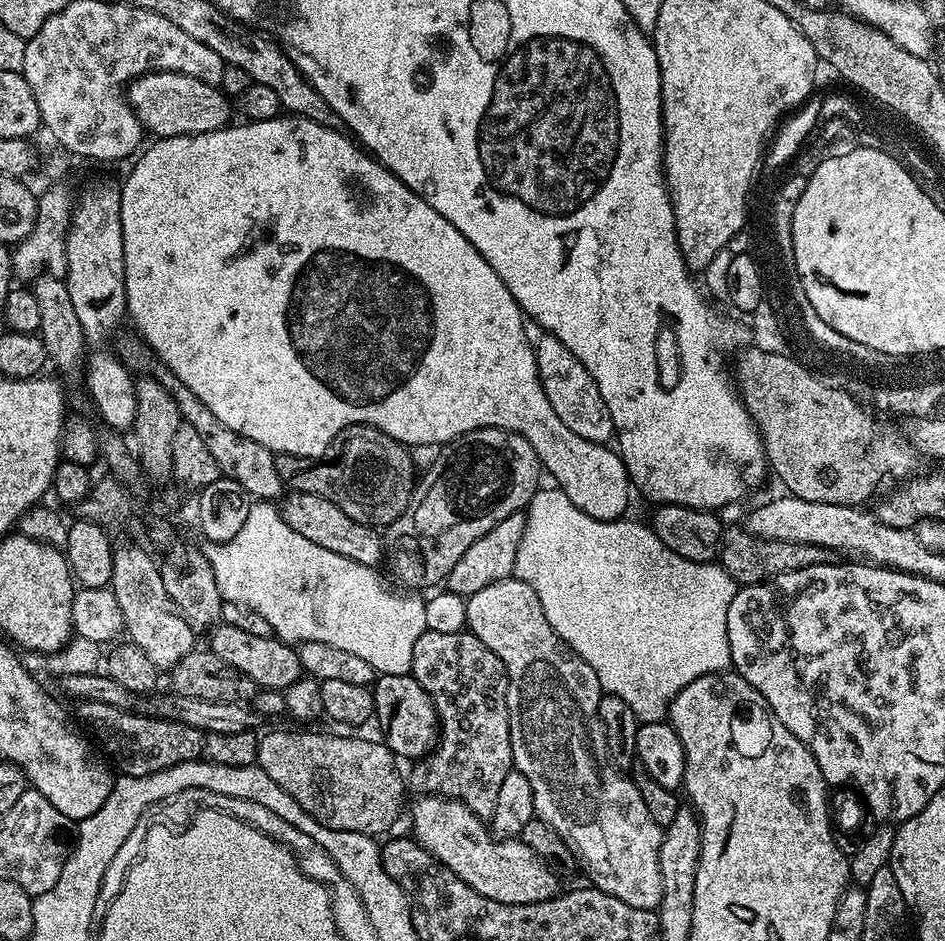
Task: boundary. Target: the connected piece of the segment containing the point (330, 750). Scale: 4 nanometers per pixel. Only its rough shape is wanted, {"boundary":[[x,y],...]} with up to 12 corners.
{"boundary":[[268,732],[256,763],[306,814],[379,837],[405,811],[387,743]]}

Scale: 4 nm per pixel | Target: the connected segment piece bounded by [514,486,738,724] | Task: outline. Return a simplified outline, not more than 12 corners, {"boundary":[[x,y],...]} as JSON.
{"boundary":[[561,488],[515,579],[637,720],[732,668],[718,562]]}

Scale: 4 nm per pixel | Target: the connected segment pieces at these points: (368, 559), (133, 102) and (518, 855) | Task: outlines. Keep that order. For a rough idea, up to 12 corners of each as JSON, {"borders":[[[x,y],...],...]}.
{"borders":[[[289,491],[280,517],[310,542],[376,568],[384,542],[318,494]],[[181,72],[128,85],[138,122],[156,138],[229,127],[233,101]],[[449,796],[410,806],[416,842],[499,904],[554,898],[561,877]]]}

